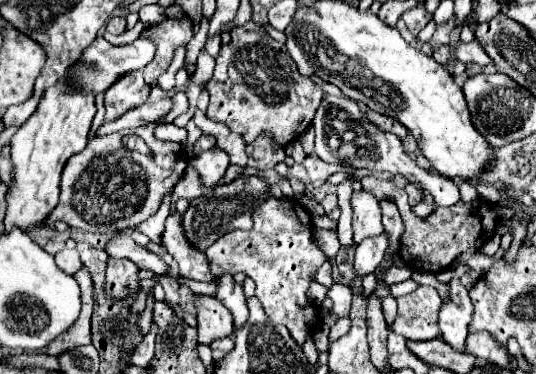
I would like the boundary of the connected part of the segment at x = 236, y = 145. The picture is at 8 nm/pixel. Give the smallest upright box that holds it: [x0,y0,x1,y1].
[193,110,247,166]

